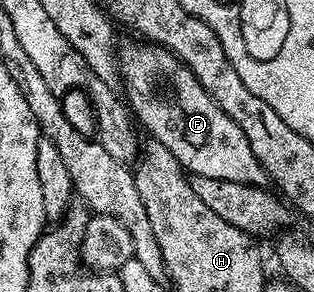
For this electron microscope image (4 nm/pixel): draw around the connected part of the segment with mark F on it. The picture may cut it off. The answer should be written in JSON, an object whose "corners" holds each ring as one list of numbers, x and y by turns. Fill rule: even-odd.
{"corners":[[139,43,119,45,118,71,127,105,139,125,148,131,147,135,162,142,162,146,178,158,185,173,268,188,268,171,254,158,242,126,210,98,194,70,160,44]]}

